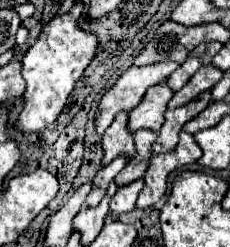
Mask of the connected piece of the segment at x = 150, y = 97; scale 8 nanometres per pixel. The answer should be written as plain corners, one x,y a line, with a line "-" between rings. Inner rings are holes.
160,83
154,85
146,91
142,103
138,103
130,113
128,113
128,131
138,131
138,129
150,129
158,131
160,125
164,123
164,111
166,103
172,99
172,91

